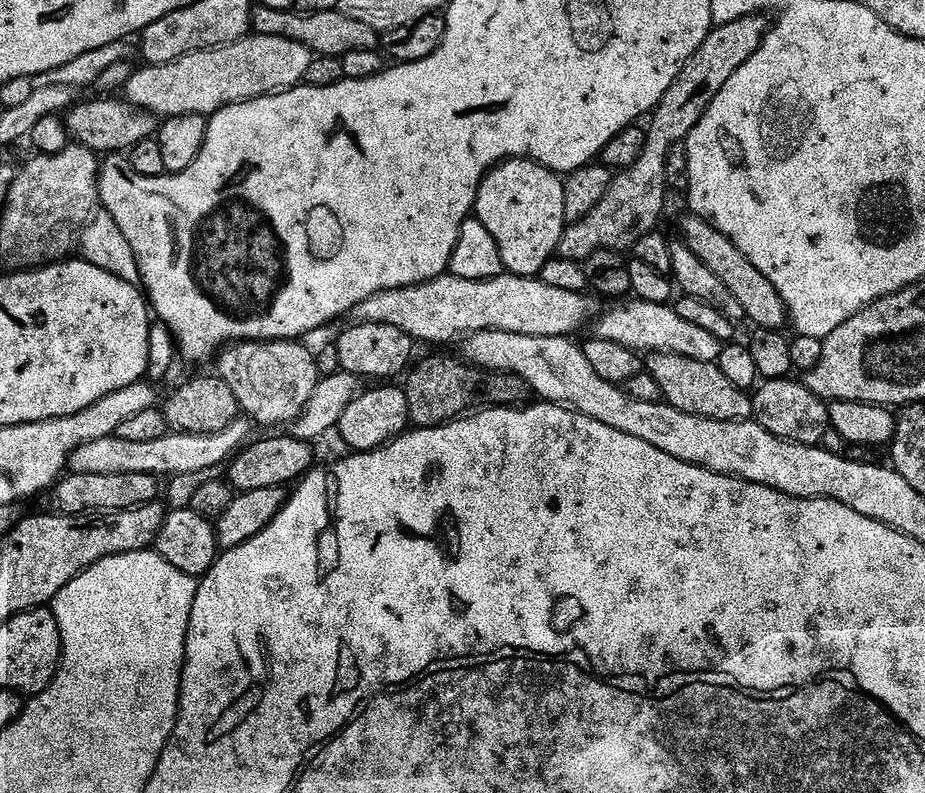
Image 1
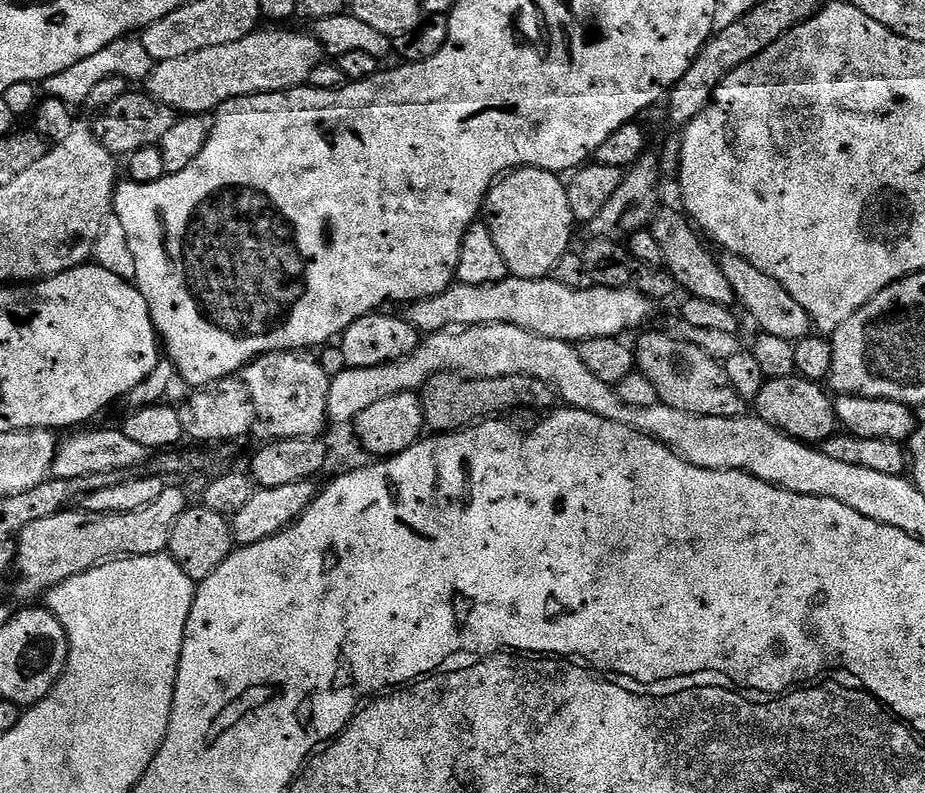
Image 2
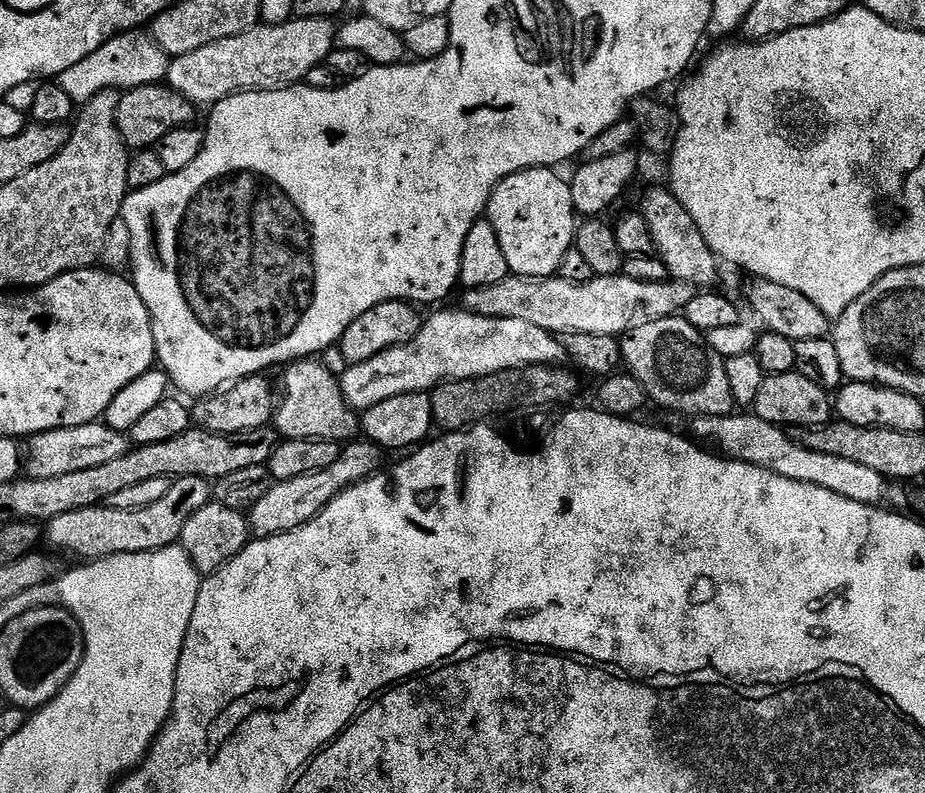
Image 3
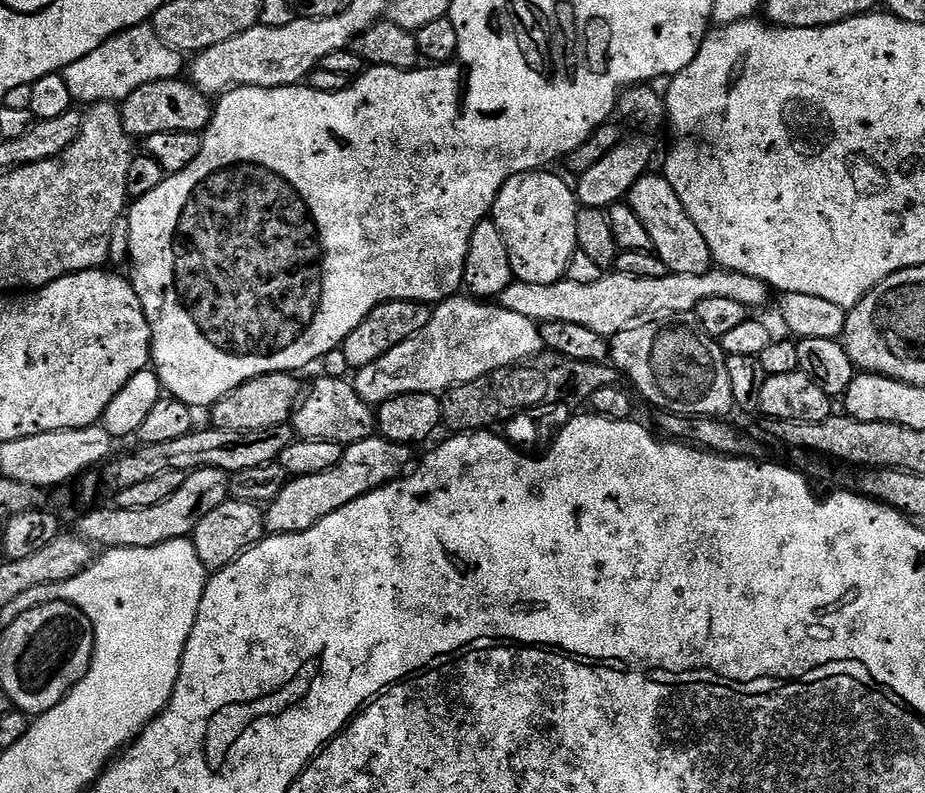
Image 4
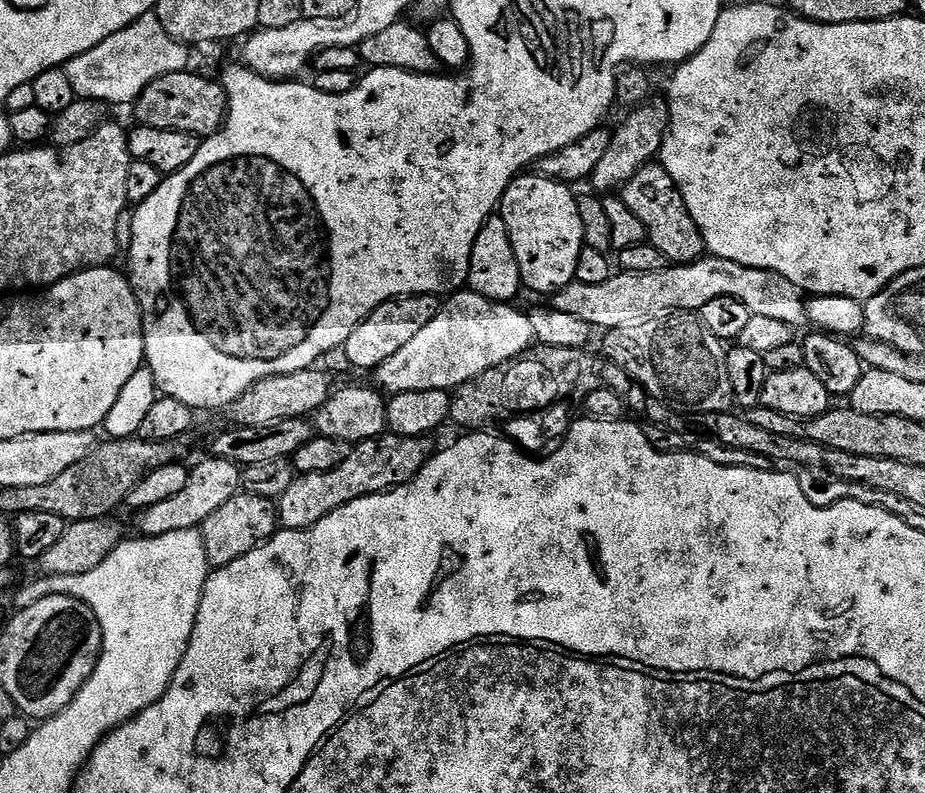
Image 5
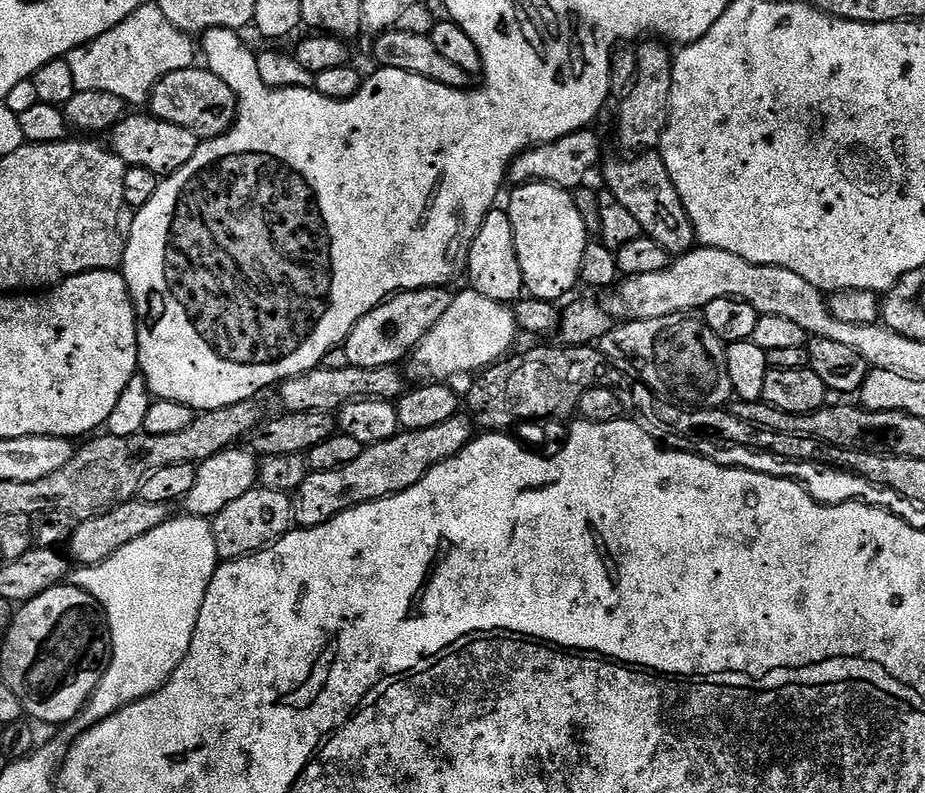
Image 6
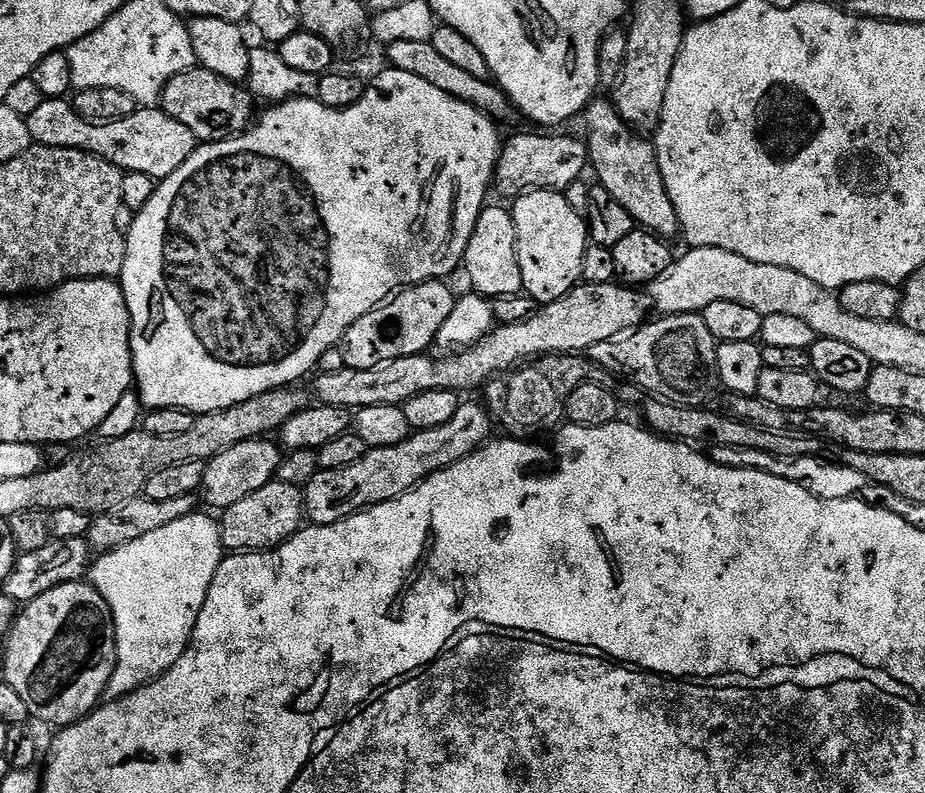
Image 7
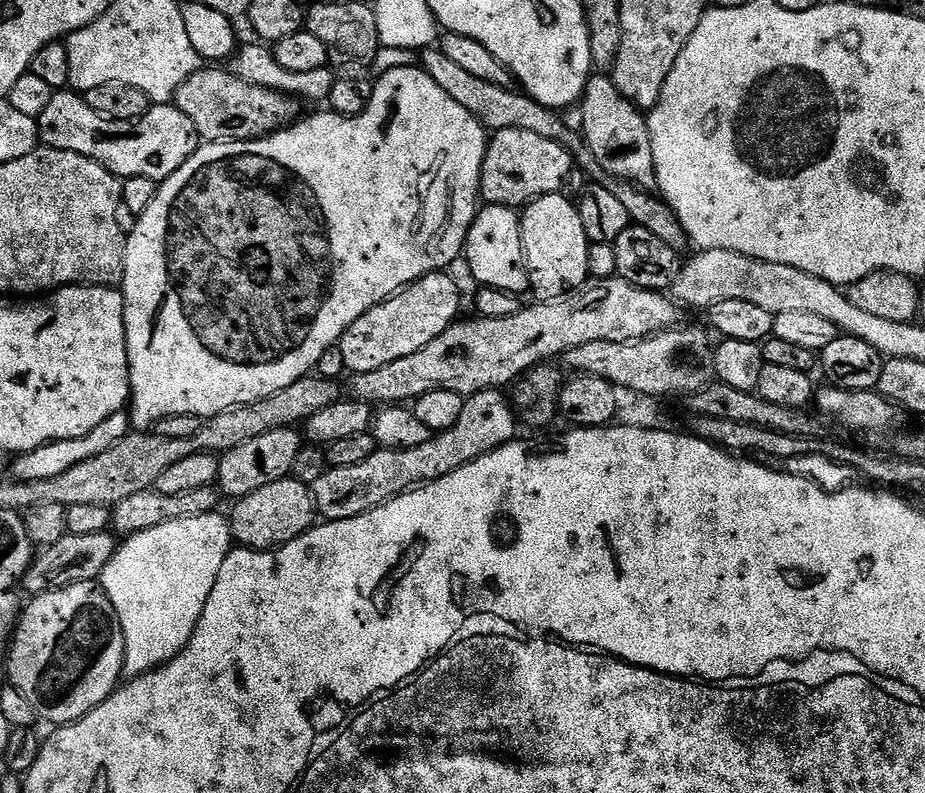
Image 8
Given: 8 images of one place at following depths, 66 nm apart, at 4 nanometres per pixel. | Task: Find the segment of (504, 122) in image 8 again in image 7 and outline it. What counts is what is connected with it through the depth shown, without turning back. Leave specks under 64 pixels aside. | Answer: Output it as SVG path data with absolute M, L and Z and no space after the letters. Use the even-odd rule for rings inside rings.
M400 40L387 45L386 52L388 52L387 63L391 67L402 70L406 74L418 74L418 78L426 78L426 82L430 82L430 86L438 86L438 90L442 90L478 110L482 110L497 122L503 122L508 115L513 115L512 102L508 95L501 90L499 84L482 78L474 78L474 74L461 70L458 66L453 66L444 55L438 54L438 50L434 50L431 40Z

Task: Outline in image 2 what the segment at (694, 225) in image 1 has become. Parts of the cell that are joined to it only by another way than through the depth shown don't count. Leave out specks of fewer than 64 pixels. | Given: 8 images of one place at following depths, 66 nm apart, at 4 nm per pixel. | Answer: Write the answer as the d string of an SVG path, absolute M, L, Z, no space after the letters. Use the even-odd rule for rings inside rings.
M724 254L719 257L722 274L726 274L730 281L730 290L734 290L736 304L744 307L752 315L752 320L757 324L757 329L766 334L778 334L778 338L786 338L793 342L803 340L813 331L812 320L794 300L792 295L785 290L770 274L758 270L746 258Z

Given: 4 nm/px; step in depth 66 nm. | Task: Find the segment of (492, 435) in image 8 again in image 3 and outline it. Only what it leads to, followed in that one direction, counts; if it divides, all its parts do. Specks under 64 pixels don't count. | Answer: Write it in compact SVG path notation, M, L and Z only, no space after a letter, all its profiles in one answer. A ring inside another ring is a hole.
M348 442L341 447L340 456L330 462L330 466L326 466L326 470L318 470L314 474L302 474L302 478L290 478L289 480L277 480L273 483L270 490L266 490L266 494L262 494L262 498L258 498L258 502L254 502L254 506L247 513L248 526L253 537L265 540L271 536L278 534L286 534L298 530L306 522L313 520L318 513L322 511L336 496L345 492L346 489L352 487L353 484L360 484L364 480L381 471L380 456L381 449L377 448L371 442Z

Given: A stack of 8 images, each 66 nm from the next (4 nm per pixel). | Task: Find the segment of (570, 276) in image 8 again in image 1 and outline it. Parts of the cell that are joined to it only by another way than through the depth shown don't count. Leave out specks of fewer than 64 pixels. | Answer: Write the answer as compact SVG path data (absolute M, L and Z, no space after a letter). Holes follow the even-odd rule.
M509 158L497 164L480 184L474 216L498 242L505 273L539 277L542 266L559 253L566 227L564 180L533 160Z

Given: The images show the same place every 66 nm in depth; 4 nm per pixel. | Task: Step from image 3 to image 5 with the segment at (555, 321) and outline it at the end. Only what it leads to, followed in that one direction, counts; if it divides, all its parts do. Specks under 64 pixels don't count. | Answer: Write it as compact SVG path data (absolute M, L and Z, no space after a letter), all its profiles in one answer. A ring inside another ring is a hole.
M711 254L705 255L692 264L673 264L665 266L654 274L638 274L637 272L624 272L613 274L602 286L586 286L575 282L568 284L561 292L551 297L551 307L562 310L562 314L574 314L582 318L582 322L591 324L593 329L607 330L617 328L627 330L630 326L646 326L646 322L663 320L669 314L696 314L706 302L714 302L714 298L734 298L750 310L752 316L762 318L778 318L778 322L788 325L793 330L799 330L808 324L808 305L805 293L800 291L790 278L782 278L782 274L770 270L747 268L738 262L726 262L722 258Z

